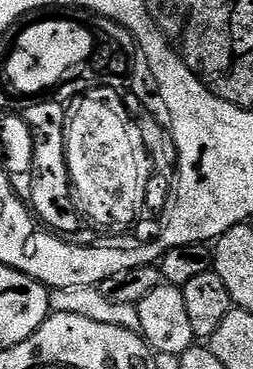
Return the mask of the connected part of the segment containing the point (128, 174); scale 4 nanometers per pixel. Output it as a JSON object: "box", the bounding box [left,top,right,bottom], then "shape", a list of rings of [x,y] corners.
{"box":[63,87,153,229],"shape":[[[107,87],[101,88],[100,92],[98,90],[90,93],[83,101],[76,101],[66,108],[63,141],[67,154],[70,192],[78,212],[95,225],[108,225],[111,229],[119,229],[122,225],[131,227],[144,216],[147,209],[145,191],[149,187],[153,164],[151,165],[151,153],[147,150],[143,131],[134,119],[132,112],[124,112],[117,93],[112,93]]]}

